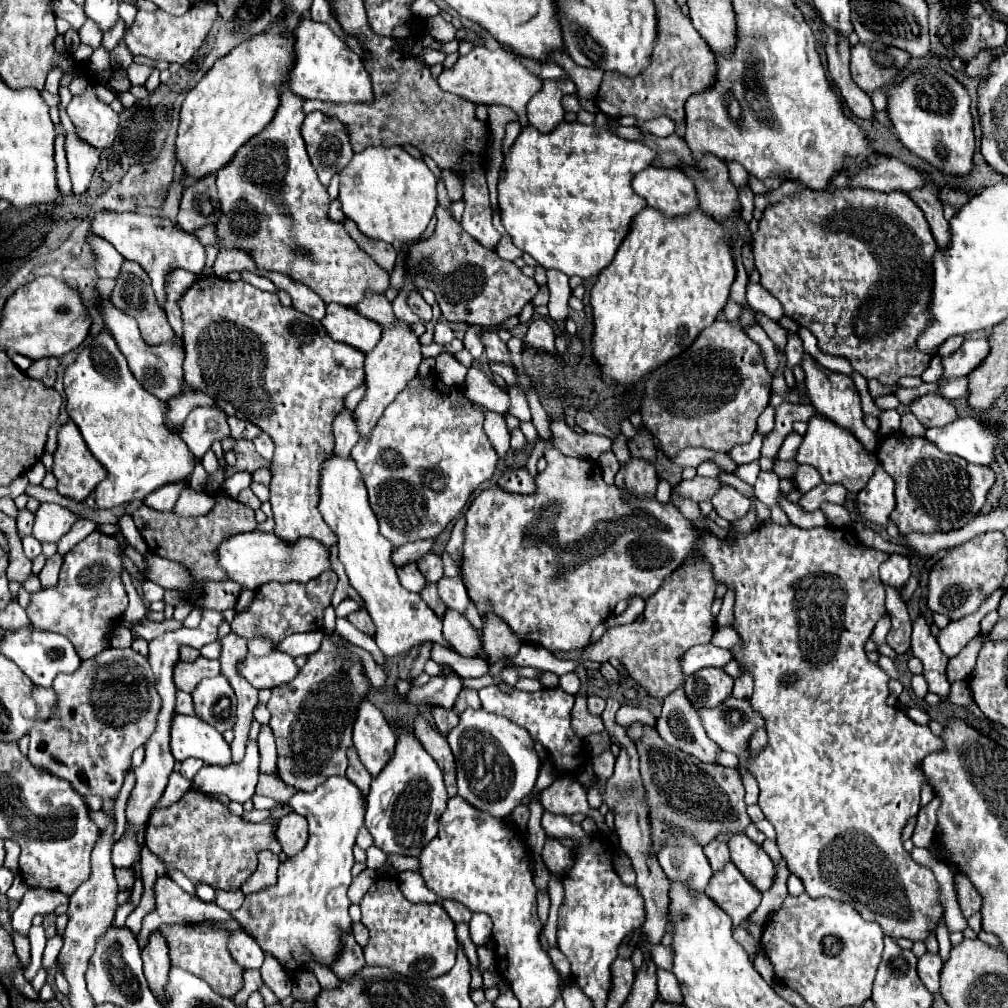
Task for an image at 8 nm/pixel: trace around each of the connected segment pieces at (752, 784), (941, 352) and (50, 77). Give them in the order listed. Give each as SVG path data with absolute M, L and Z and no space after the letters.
M730 696L728 700L724 700L724 702L722 702L720 706L716 706L716 708L702 708L702 710L700 710L700 720L702 720L708 736L710 736L722 750L732 752L732 754L738 756L741 779L745 788L745 803L747 806L757 804L759 787L753 775L746 773L749 772L749 770L744 750L748 748L748 742L750 742L752 734L754 734L758 728L764 728L766 722L764 722L762 714L756 712L756 710L750 706L748 700L738 700L738 698L732 698L732 696Z
M952 336L952 338L948 338L948 340L942 344L942 348L938 348L938 356L940 356L940 358L946 358L946 356L954 354L954 352L960 348L962 340L964 340L962 336Z
M53 68L47 75L45 89L53 94L59 94L59 82L63 77L63 72L59 68Z

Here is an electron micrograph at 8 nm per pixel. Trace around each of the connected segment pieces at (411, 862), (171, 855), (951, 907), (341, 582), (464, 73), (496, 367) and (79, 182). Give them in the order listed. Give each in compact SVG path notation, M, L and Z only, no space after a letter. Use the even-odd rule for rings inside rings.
M388 856L388 862L390 862L398 872L404 872L404 870L420 872L418 858L410 858L410 856Z
M188 790L168 808L156 808L150 814L144 842L150 852L164 862L166 876L170 876L172 870L180 870L192 884L204 882L214 890L238 890L256 870L258 854L262 850L272 850L276 854L280 852L280 844L274 836L274 820L268 818L258 824L248 822L232 814L228 806L222 804L216 796L198 790ZM204 806L210 806L210 814ZM200 820L218 820L218 834L216 828L204 826L206 822ZM208 866L210 872L206 872Z
M946 902L944 908L946 908L946 926L948 926L948 930L950 932L956 932L956 930L964 932L966 926L968 926L968 922L966 922L966 918L960 912L958 902L956 904L954 902Z
M336 545L330 549L330 561L332 562L335 573L338 576L338 583L332 598L332 606L336 608L343 600L353 597L354 594L356 595L356 598L358 598L358 604L360 607L364 608L364 601L349 584L344 567L338 559L338 547Z
M476 46L468 56L460 56L452 68L444 68L438 76L438 84L442 90L464 96L472 104L500 104L512 108L518 112L522 128L529 125L526 104L542 88L542 82L522 66L518 56L506 50L488 50L486 46Z
M490 362L490 370L500 374L508 386L516 386L518 384L518 374L514 370L512 364L506 364L506 362Z
M60 110L60 116L62 116L64 132L66 132L66 158L68 158L68 172L72 178L72 190L74 194L84 194L98 166L100 152L76 134L74 124L70 122L64 110Z

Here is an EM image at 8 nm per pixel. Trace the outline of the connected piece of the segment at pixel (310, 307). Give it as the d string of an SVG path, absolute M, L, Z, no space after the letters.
M270 272L270 276L266 276L266 278L272 280L276 284L276 288L280 288L280 290L290 294L292 308L296 308L302 314L312 316L314 320L322 320L324 318L326 304L314 290L306 288L304 284L298 284L296 280L290 280L288 276L282 276L280 272Z

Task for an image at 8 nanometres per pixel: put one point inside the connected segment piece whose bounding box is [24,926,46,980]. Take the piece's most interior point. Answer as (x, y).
(37, 939)

